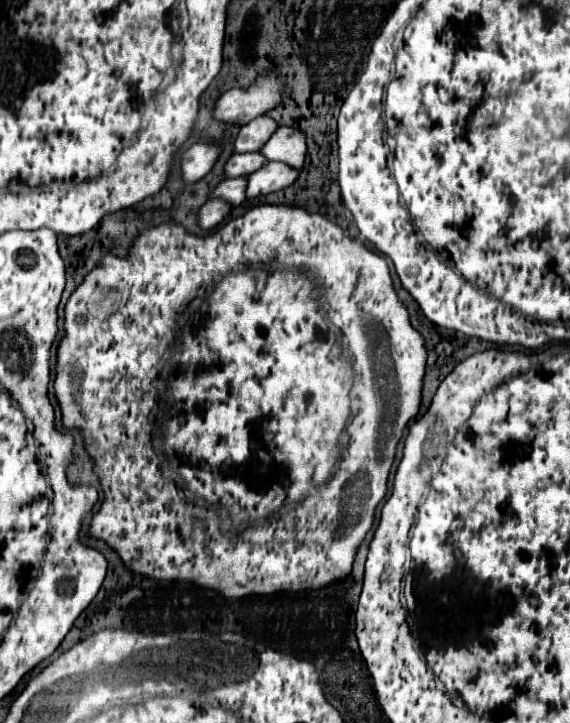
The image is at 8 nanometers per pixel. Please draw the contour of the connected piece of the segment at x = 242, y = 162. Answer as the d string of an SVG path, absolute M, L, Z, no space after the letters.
M259 152L233 154L233 156L229 158L229 162L225 164L225 174L227 174L227 178L247 176L247 174L253 174L257 168L261 168L265 162L267 162L265 156L261 156Z

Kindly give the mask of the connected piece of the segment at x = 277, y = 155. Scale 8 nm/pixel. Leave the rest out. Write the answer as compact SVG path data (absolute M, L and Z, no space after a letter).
M281 126L261 148L261 154L265 154L267 160L277 160L293 168L303 168L305 148L305 132L301 132L299 128Z

